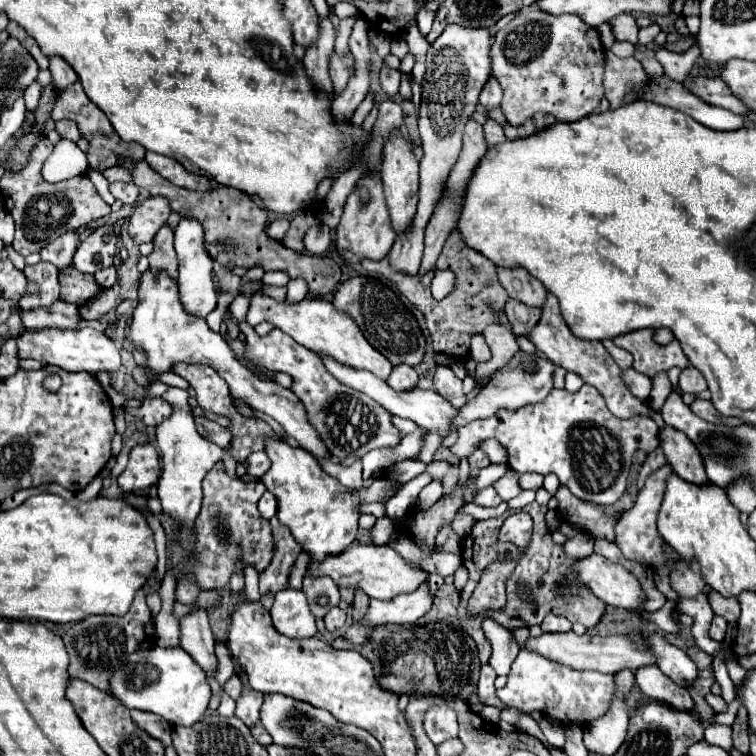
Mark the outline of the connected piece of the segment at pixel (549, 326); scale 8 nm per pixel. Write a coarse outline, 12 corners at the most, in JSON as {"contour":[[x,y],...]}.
{"contour":[[548,293],[536,349],[598,389],[620,417],[650,417],[600,341],[582,341]]}

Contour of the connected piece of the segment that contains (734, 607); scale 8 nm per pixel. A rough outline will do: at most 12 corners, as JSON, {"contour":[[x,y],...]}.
{"contour":[[714,591],[708,595],[710,607],[728,623],[740,617],[738,599],[724,599]]}

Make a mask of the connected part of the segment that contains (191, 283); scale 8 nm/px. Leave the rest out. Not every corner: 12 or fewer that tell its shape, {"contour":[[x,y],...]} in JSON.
{"contour":[[180,219],[174,245],[178,291],[184,311],[206,317],[218,291],[204,231]]}

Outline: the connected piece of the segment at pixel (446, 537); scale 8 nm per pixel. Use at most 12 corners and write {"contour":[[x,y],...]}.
{"contour":[[443,525],[436,537],[442,552],[460,554],[459,537],[451,525]]}

